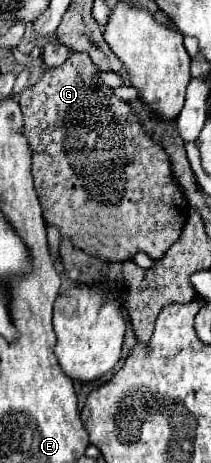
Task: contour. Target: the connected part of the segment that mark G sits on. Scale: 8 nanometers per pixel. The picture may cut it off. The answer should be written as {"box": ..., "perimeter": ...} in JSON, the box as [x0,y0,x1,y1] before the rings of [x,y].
{"box":[18,51,188,261],"perimeter":[[[70,51],[70,55],[64,61],[64,65],[46,69],[40,75],[36,85],[32,85],[32,87],[22,91],[18,103],[20,103],[22,115],[24,115],[24,135],[28,137],[28,143],[32,147],[32,151],[34,151],[32,175],[34,175],[34,187],[36,187],[36,193],[38,193],[38,199],[40,199],[40,205],[42,205],[44,221],[48,225],[54,225],[60,231],[60,237],[70,239],[70,243],[76,249],[80,249],[80,251],[84,251],[84,253],[88,253],[92,257],[100,257],[104,261],[128,261],[128,259],[134,259],[136,253],[148,253],[148,257],[152,257],[154,261],[162,259],[164,253],[170,249],[170,245],[182,233],[182,225],[184,225],[186,213],[188,213],[188,199],[186,199],[184,191],[180,189],[180,185],[176,183],[176,179],[172,175],[170,157],[164,151],[164,147],[158,141],[154,141],[150,137],[150,133],[144,131],[144,127],[138,121],[132,105],[128,101],[116,97],[110,87],[106,87],[106,85],[102,85],[98,81],[98,67],[92,63],[92,59],[86,53]]]}

